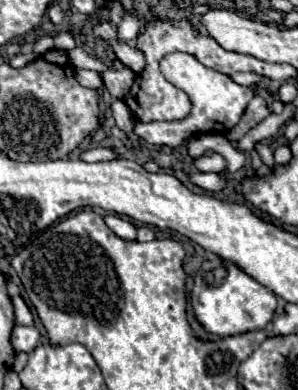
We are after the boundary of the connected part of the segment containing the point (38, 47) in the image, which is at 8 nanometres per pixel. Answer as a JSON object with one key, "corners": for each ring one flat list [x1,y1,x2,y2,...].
{"corners":[[44,36,44,38,40,38,40,40,34,44,32,52,34,52,36,56,42,56,42,54,46,54,46,52,52,50,52,48,54,48,54,38,52,38,52,36]]}

